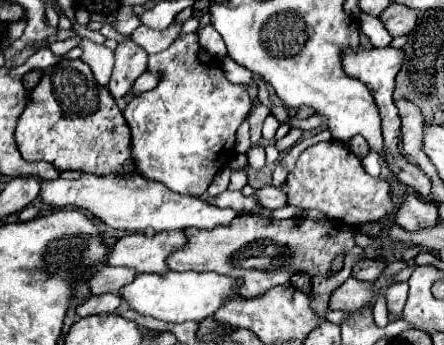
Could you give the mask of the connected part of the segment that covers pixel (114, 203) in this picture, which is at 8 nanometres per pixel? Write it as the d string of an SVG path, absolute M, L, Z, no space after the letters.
M83 174L77 180L41 180L41 192L39 198L43 204L49 204L51 208L67 208L67 206L77 206L81 210L91 212L95 218L99 218L103 224L127 232L165 232L165 230L185 230L187 226L195 228L215 228L219 224L231 224L235 218L235 212L231 208L217 208L207 204L205 200L197 196L181 196L165 188L165 184L147 180L139 174L129 174L129 176L93 176L93 174Z

